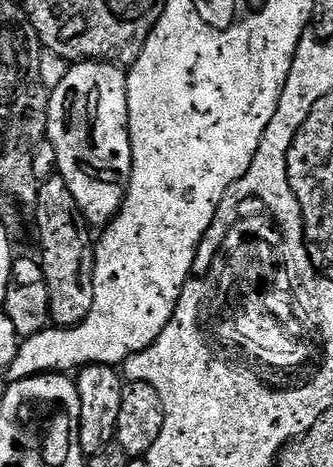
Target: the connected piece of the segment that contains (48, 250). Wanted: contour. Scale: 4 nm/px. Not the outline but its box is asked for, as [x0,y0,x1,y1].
[37,174,95,328]

